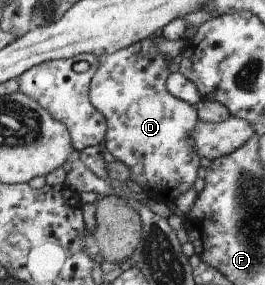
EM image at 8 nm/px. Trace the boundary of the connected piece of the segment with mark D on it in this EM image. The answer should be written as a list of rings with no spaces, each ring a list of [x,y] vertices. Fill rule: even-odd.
[[[158,32],[153,37],[117,51],[113,55],[101,55],[99,69],[93,77],[90,97],[97,111],[108,121],[105,143],[107,150],[115,159],[122,161],[131,169],[133,180],[145,190],[157,189],[166,193],[170,189],[175,189],[177,197],[191,188],[197,177],[200,157],[193,151],[189,133],[192,133],[192,129],[199,123],[199,115],[194,105],[173,97],[173,93],[168,89],[168,79],[173,73],[169,70],[169,64],[173,64],[173,59],[169,59],[165,53],[161,53],[161,49],[157,49],[157,41],[163,37],[163,32]]]

